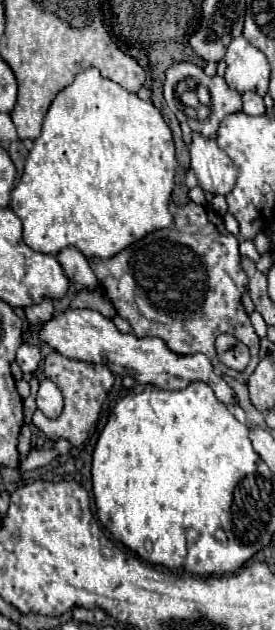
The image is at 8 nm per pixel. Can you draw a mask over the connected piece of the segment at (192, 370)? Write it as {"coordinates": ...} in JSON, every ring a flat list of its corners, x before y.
{"coordinates":[[65,309,65,311,55,313,49,321,41,323,39,339,43,343,47,343,51,349,55,349,57,353,65,355,67,359,87,361,87,363,103,363,113,373,135,377,135,381,143,383,143,385,155,385,159,389,185,389,187,385,191,385,195,381,203,381,213,389,215,397,221,403,225,403,225,405,235,403,233,391,219,375,215,375,211,361,203,353,185,355,185,357,175,355,157,337,139,339,135,335,119,333,111,319,107,319,101,313,91,311,91,309]]}

